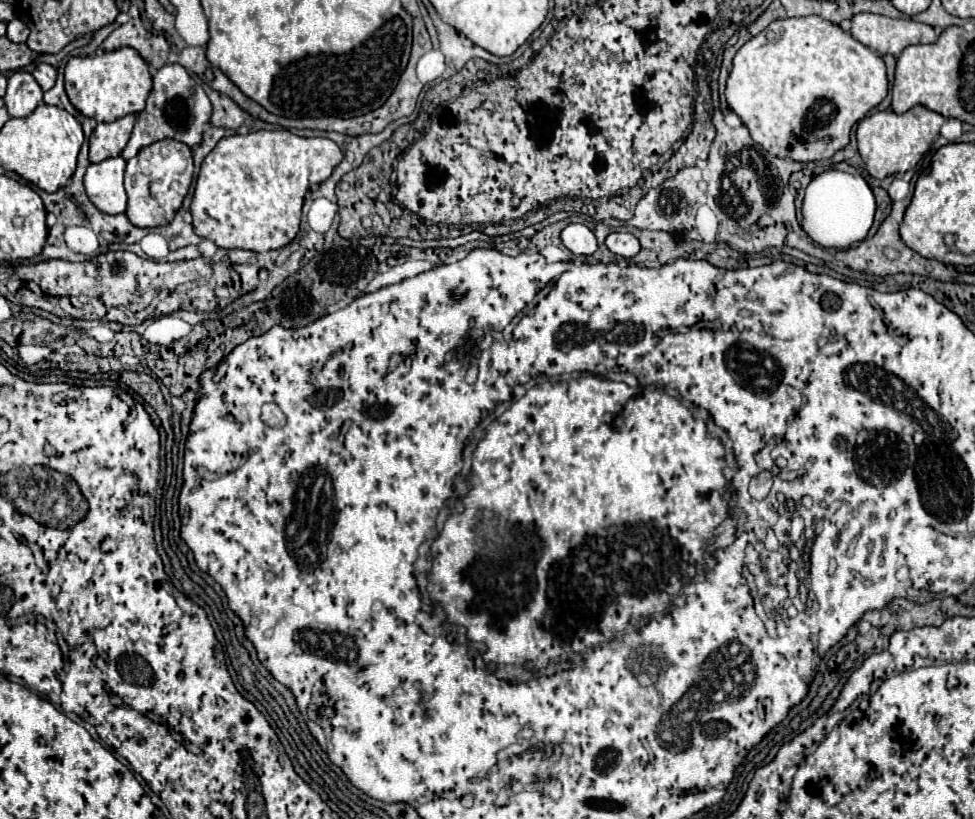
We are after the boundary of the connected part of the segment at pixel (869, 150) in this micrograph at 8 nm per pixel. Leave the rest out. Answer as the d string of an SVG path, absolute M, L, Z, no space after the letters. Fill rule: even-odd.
M915 106L905 114L895 114L893 110L885 110L863 118L857 126L857 144L859 144L859 154L865 162L865 170L873 178L883 180L887 176L915 168L915 164L921 160L921 156L931 148L933 140L939 136L943 124L945 118L925 106Z

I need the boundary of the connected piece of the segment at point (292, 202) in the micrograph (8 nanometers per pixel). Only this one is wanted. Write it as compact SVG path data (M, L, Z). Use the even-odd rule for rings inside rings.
M259 130L245 136L233 134L217 142L213 152L203 160L195 194L191 202L193 228L201 238L213 240L219 248L241 248L251 252L269 252L279 250L293 242L299 232L301 206L307 190L313 184L325 182L333 168L341 162L341 148L329 138L301 138L289 130Z

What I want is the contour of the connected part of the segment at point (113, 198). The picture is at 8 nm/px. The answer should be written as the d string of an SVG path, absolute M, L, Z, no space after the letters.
M109 158L99 164L91 164L85 172L87 196L105 214L121 214L127 208L123 172L123 158Z

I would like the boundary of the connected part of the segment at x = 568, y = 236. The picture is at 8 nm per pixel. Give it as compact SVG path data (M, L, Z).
M569 224L561 232L561 240L575 256L591 256L597 250L595 234L583 224Z

